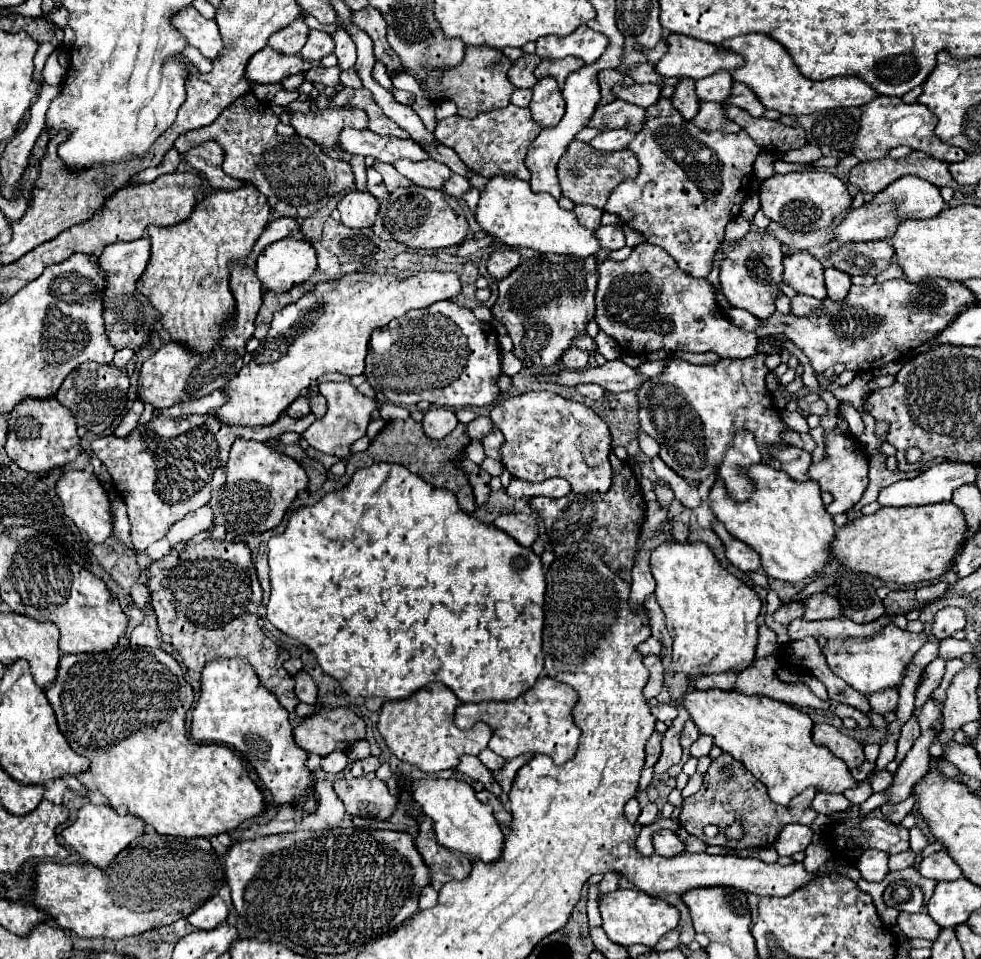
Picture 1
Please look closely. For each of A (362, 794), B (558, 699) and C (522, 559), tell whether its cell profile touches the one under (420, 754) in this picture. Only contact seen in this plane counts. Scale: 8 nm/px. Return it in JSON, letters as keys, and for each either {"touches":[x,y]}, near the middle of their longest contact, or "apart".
{"A":"apart","B":{"touches":[472,725]},"C":{"touches":[426,685]}}

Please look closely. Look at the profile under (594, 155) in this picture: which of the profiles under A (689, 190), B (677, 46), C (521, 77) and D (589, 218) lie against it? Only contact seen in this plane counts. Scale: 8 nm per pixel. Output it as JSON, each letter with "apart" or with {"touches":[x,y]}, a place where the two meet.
{"A":{"touches":[626,179]},"B":"apart","C":"apart","D":{"touches":[590,205]}}

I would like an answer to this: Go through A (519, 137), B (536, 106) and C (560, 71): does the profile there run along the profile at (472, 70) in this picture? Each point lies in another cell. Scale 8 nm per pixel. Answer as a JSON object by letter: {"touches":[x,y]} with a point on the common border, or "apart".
{"A":{"touches":[482,110]},"B":"apart","C":"apart"}

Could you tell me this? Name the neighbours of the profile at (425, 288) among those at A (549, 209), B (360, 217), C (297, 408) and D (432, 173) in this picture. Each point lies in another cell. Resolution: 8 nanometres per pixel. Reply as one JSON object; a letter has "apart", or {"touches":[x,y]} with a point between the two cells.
{"A":"apart","B":"apart","C":{"touches":[293,402]},"D":"apart"}

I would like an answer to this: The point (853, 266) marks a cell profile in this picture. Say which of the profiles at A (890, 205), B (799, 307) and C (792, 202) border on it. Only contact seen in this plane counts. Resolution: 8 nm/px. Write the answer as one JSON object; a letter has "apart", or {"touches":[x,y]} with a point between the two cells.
{"A":{"touches":[863,242]},"B":"apart","C":"apart"}

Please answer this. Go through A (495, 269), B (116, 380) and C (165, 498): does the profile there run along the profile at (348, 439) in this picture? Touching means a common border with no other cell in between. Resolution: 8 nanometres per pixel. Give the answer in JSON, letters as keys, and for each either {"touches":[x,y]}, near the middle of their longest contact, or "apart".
{"A":"apart","B":"apart","C":{"touches":[308,427]}}

